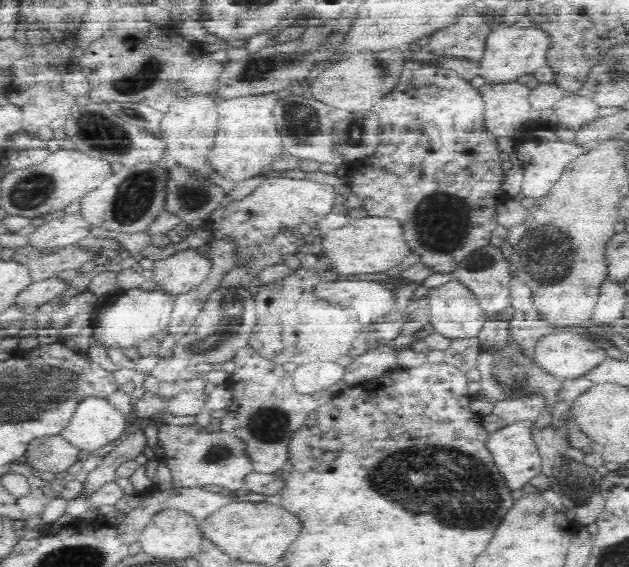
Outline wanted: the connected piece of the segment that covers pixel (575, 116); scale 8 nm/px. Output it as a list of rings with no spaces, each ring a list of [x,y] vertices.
[[[569,93],[554,103],[552,110],[558,117],[558,124],[570,129],[578,128],[580,125],[594,120],[598,105],[588,97],[576,93]]]

